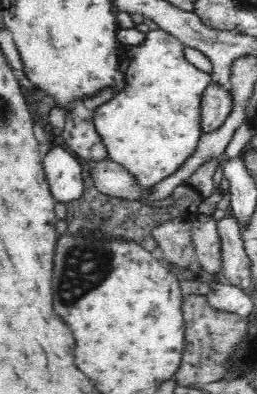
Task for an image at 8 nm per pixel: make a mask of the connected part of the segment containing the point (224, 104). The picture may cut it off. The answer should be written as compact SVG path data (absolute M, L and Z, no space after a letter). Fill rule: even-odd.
M211 80L202 92L201 98L201 129L209 133L220 128L233 111L234 101L230 84L218 84Z

